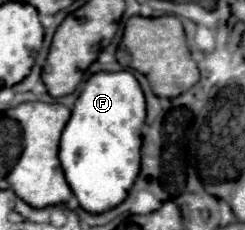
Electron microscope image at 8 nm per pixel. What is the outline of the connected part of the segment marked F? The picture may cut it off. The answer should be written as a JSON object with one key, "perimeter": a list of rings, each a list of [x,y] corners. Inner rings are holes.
{"perimeter":[[[118,71],[118,73],[94,73],[80,93],[72,117],[64,127],[62,139],[60,139],[60,163],[66,173],[66,181],[76,195],[80,207],[88,213],[104,213],[120,205],[138,171],[140,171],[140,147],[142,147],[141,129],[146,119],[146,101],[136,77],[130,71]]]}

